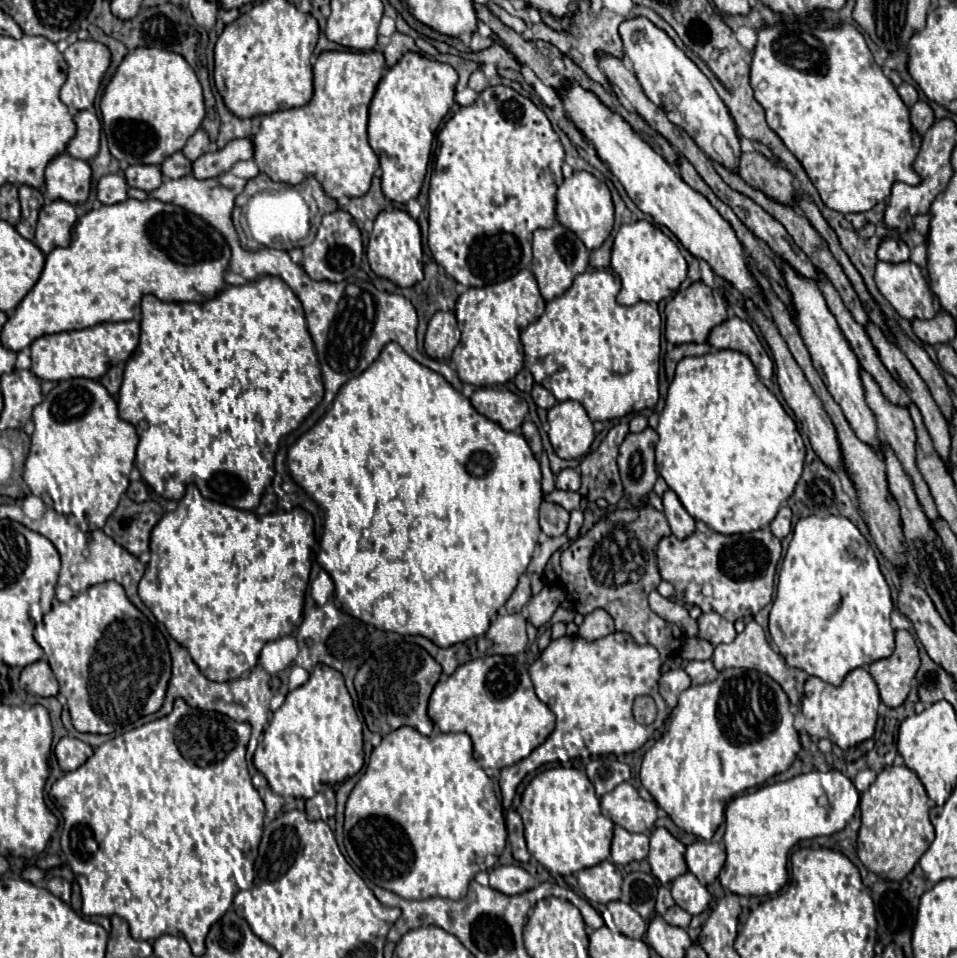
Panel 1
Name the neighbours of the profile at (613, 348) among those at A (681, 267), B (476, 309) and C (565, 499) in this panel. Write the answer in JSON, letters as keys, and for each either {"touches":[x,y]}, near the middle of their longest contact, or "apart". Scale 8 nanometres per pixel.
{"A":{"touches":[620,289]},"B":{"touches":[524,329]},"C":"apart"}

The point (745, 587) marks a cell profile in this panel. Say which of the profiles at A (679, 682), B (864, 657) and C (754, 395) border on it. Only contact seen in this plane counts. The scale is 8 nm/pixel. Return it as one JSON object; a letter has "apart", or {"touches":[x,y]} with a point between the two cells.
{"A":"apart","B":{"touches":[774,586]},"C":{"touches":[729,534]}}

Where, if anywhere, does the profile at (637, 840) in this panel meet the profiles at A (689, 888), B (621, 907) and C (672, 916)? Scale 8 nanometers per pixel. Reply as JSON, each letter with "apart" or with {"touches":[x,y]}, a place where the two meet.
{"A":"apart","B":"apart","C":"apart"}

